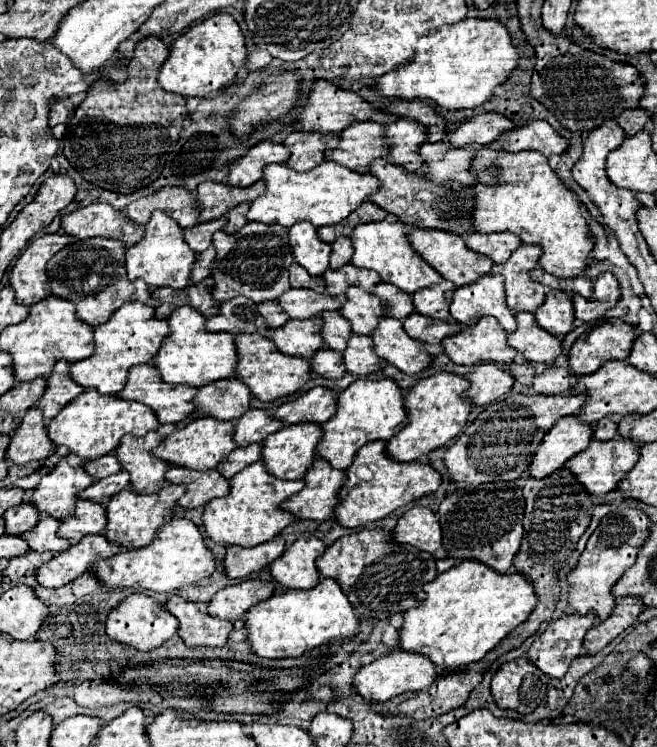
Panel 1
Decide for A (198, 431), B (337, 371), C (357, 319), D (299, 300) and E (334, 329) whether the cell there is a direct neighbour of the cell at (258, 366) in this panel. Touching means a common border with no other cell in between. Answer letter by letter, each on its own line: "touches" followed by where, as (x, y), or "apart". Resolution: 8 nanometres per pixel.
A: apart
B: touches (311, 367)
C: apart
D: apart
E: apart

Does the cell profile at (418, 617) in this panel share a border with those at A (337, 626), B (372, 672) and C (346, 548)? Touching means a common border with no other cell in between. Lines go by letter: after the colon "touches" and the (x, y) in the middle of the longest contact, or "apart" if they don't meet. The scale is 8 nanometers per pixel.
A: apart
B: touches (420, 654)
C: touches (418, 592)

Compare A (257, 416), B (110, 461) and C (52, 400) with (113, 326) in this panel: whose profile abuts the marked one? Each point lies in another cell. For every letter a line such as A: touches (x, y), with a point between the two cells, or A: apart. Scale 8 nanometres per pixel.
A: apart
B: apart
C: touches (72, 378)

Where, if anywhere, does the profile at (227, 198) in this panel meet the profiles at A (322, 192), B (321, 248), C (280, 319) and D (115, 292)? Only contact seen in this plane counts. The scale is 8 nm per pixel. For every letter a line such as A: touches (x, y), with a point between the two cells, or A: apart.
A: touches (264, 191)
B: apart
C: apart
D: apart

